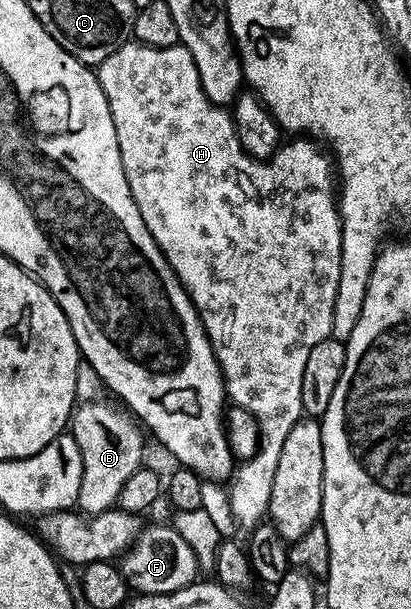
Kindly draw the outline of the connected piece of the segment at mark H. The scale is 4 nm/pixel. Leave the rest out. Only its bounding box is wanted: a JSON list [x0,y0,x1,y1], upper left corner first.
[97,42,342,530]

